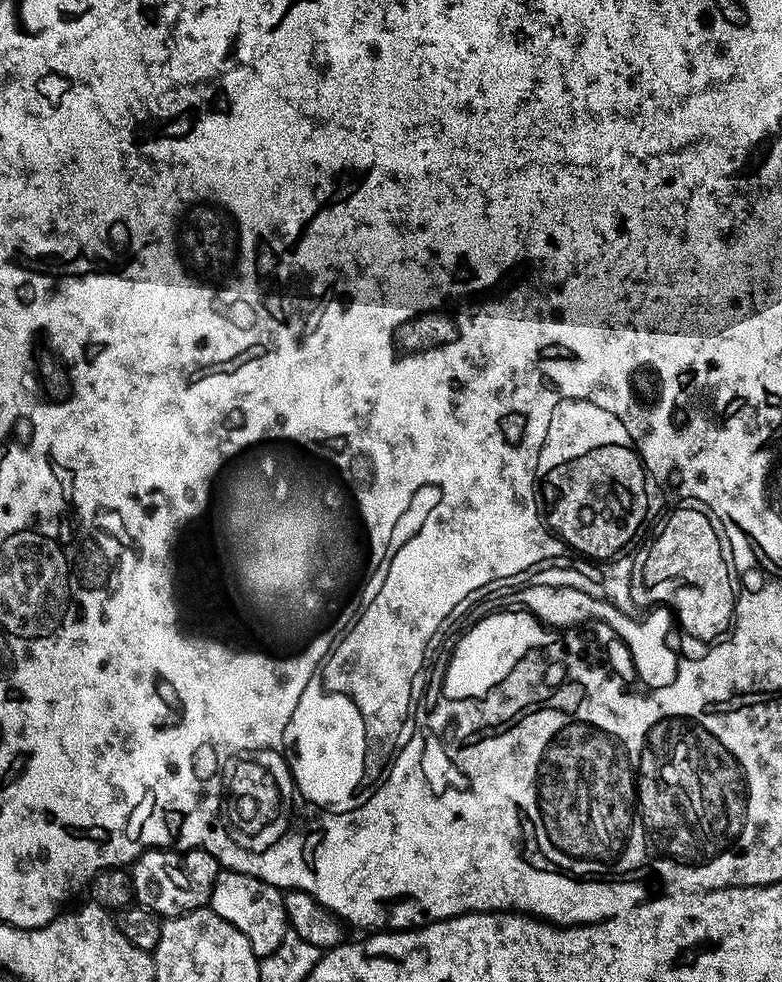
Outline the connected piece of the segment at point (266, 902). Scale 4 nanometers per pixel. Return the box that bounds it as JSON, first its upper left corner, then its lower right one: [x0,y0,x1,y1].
[210,870,290,958]

